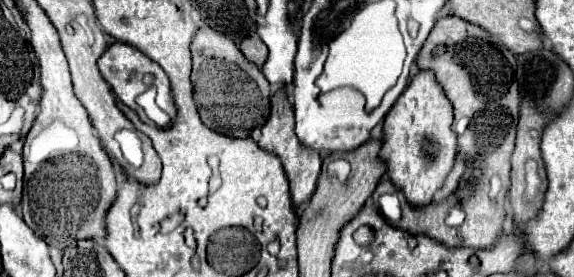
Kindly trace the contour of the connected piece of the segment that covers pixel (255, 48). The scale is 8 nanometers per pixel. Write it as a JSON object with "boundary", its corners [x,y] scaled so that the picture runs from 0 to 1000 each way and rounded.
{"boundary":[[[432,134],[432,141],[425,141],[418,155],[418,177],[422,177],[422,191],[425,191],[425,206],[432,220],[439,220],[446,242],[460,242],[460,227],[467,213],[467,177],[453,141]]]}

